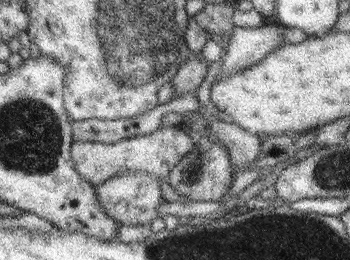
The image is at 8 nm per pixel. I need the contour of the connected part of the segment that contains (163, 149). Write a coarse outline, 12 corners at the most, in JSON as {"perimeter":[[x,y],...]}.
{"perimeter":[[181,127],[115,143],[74,140],[74,168],[101,185],[126,171],[166,179],[195,147]]}

